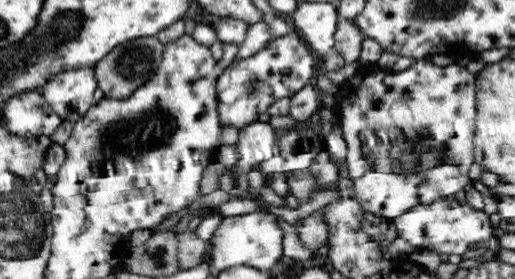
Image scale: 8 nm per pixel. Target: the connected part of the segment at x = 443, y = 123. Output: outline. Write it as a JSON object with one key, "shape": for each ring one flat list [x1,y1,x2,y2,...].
{"shape":[[428,58,417,61,413,66,406,70,394,72,390,69,384,69,378,64,362,64,355,70,355,74,350,78,347,78,343,84,338,85,338,91,334,94,334,106,336,109,334,112,338,123,339,131,341,131,341,137,347,145,347,154,345,155,344,161,348,168,348,176,352,178,355,196,362,206,364,212,369,212,375,216,383,217,386,220,391,220,409,212,411,208,415,206,427,206,431,202,437,202,439,198,447,198,447,196,454,195,459,190,467,189,472,179,469,177,469,168,471,164,475,162,473,160,474,154,474,139,477,135,477,129,475,129,475,116,476,116,476,78,475,74,471,74,468,70,457,64,455,61,449,66,436,66,431,63]]}

